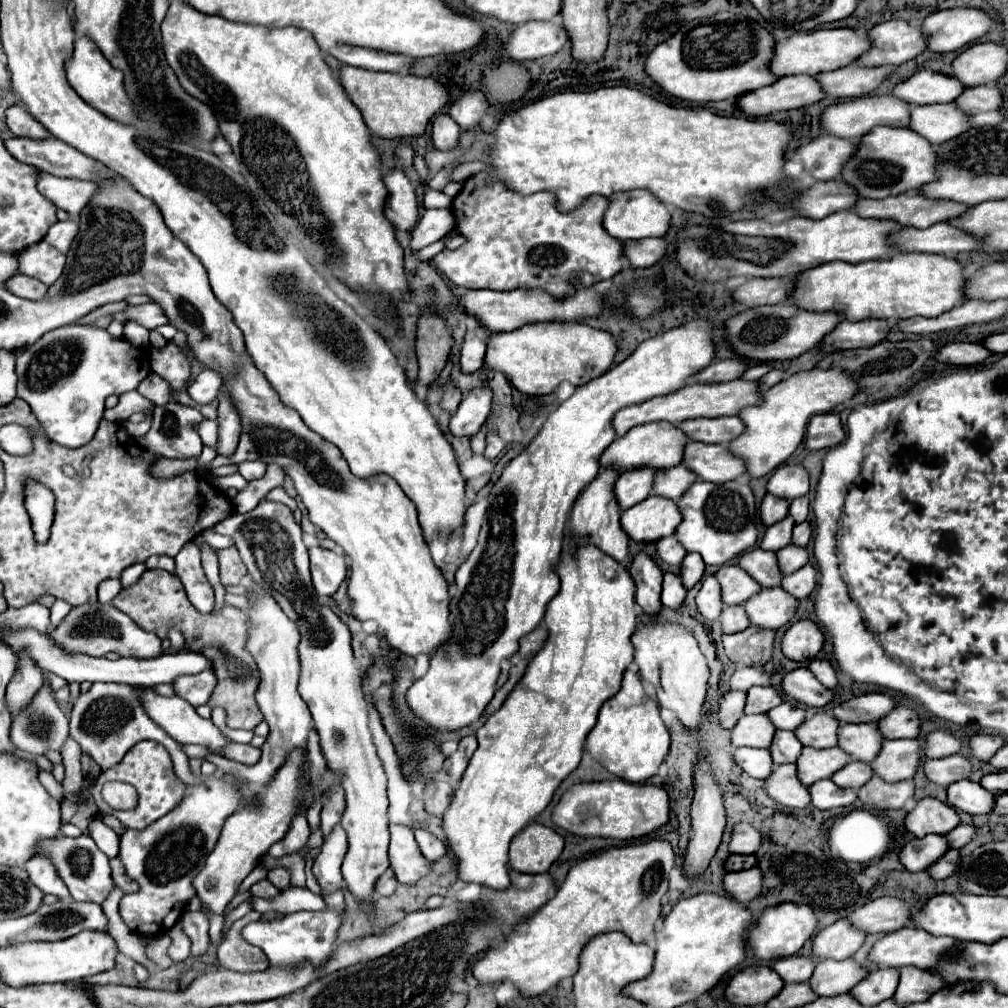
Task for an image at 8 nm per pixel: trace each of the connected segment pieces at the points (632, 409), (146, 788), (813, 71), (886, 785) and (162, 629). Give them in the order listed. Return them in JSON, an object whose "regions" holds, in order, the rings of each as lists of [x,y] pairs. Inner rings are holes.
{"regions":[[[[738,378],[734,382],[722,382],[722,384],[686,384],[686,386],[682,386],[682,390],[674,390],[666,396],[654,396],[646,402],[618,410],[612,418],[612,426],[614,426],[616,436],[624,436],[630,428],[640,426],[640,424],[648,424],[648,422],[666,420],[670,424],[678,424],[678,422],[684,422],[684,420],[690,420],[690,418],[734,416],[744,406],[756,404],[760,396],[762,394],[758,390],[758,382],[746,382],[742,378]]],[[[142,740],[138,742],[132,750],[126,752],[124,760],[118,764],[118,766],[112,766],[108,770],[104,770],[96,782],[94,782],[94,788],[92,788],[92,794],[94,794],[94,800],[96,800],[96,806],[100,808],[102,814],[112,814],[116,816],[124,826],[128,828],[146,828],[148,824],[156,822],[158,818],[162,818],[164,814],[168,814],[174,806],[180,804],[180,800],[184,798],[186,794],[186,786],[176,778],[174,770],[172,770],[172,760],[170,760],[170,754],[168,750],[158,744],[158,742],[152,742],[152,740]],[[108,780],[120,780],[120,782],[128,782],[132,784],[136,790],[138,790],[138,806],[134,810],[128,810],[128,812],[120,812],[120,810],[112,810],[108,804],[104,804],[102,800],[102,794],[100,794],[100,786]]],[[[836,28],[836,30],[814,30],[814,32],[796,32],[788,40],[778,42],[774,48],[774,54],[768,62],[768,68],[778,78],[790,76],[790,74],[808,74],[816,76],[820,72],[838,70],[842,66],[832,64],[852,64],[858,56],[862,56],[870,48],[870,40],[856,30],[850,28]]],[[[872,776],[860,790],[858,798],[874,808],[874,810],[886,810],[886,808],[902,808],[908,798],[914,796],[914,782],[904,780],[904,782],[884,782],[878,776]]],[[[146,570],[138,582],[124,588],[112,604],[128,614],[142,630],[154,632],[160,638],[168,636],[170,628],[176,628],[186,638],[186,648],[190,652],[202,652],[212,662],[212,670],[218,678],[214,694],[208,700],[208,706],[222,706],[226,710],[226,722],[230,728],[254,730],[262,722],[262,712],[254,700],[254,692],[258,688],[258,666],[250,652],[246,650],[248,624],[246,614],[238,608],[224,606],[220,612],[200,614],[190,600],[186,598],[184,586],[180,579],[166,570]]]]}

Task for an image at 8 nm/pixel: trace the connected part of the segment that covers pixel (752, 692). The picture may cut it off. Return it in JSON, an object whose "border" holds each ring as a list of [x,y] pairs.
{"border":[[[752,686],[746,694],[746,708],[744,714],[766,714],[774,706],[782,702],[780,694],[772,686]]]}

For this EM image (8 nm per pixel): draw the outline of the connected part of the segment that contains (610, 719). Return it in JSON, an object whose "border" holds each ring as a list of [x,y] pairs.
{"border":[[[626,670],[620,692],[606,700],[600,708],[598,722],[586,738],[586,750],[608,772],[626,782],[646,782],[652,778],[670,748],[670,732],[658,714],[658,702],[652,700],[640,682],[640,678]]]}

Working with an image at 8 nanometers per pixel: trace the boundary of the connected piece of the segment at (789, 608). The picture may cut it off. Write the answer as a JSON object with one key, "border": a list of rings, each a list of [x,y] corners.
{"border":[[[780,586],[762,588],[758,594],[746,600],[744,608],[752,626],[778,630],[794,618],[798,600],[786,594]]]}

